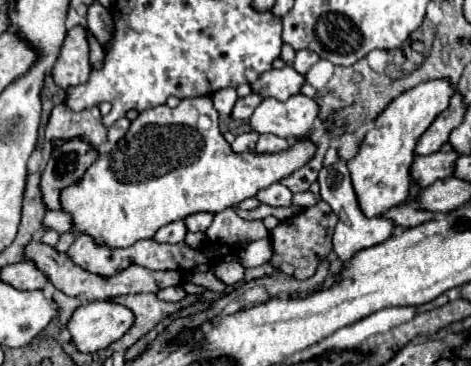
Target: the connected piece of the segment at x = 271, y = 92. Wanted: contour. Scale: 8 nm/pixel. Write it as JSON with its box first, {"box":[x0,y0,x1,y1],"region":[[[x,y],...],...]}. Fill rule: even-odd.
{"box":[252,66,306,100],"region":[[[284,66],[282,70],[264,72],[254,84],[252,90],[260,96],[270,96],[278,100],[288,100],[290,96],[298,94],[306,78],[300,72],[294,72],[292,66]]]}

